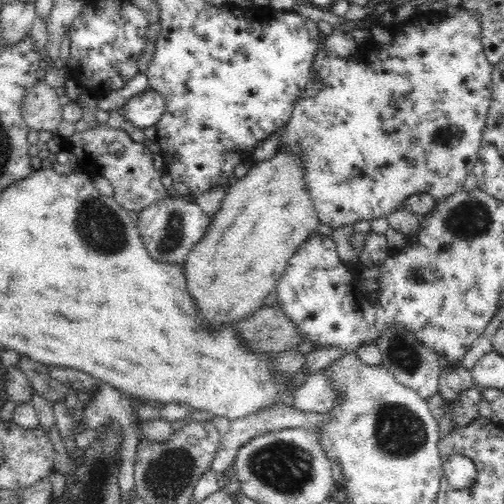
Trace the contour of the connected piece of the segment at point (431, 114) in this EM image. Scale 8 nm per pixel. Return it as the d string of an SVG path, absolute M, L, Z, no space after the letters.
M464 9L454 16L429 10L427 13L415 14L410 18L408 24L400 24L400 26L391 24L390 26L387 25L387 28L392 36L392 41L389 44L380 45L370 38L359 43L358 54L352 58L328 55L324 49L326 35L321 34L319 47L311 68L311 79L314 79L317 74L322 81L322 88L318 94L294 103L291 117L280 137L278 147L291 150L293 154L301 158L306 181L305 187L312 199L319 222L331 226L334 230L348 226L348 224L356 224L360 220L371 221L380 217L387 217L402 207L402 203L408 197L414 196L416 193L431 194L437 201L448 198L448 196L463 189L466 176L472 172L474 164L478 160L478 153L481 152L483 130L493 96L491 85L493 65L487 59L480 38L482 35L481 16L476 12L469 12Z

